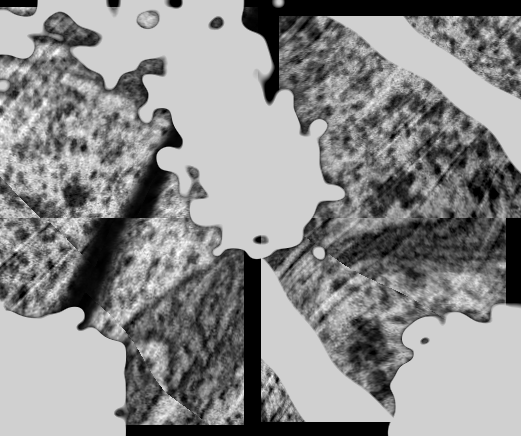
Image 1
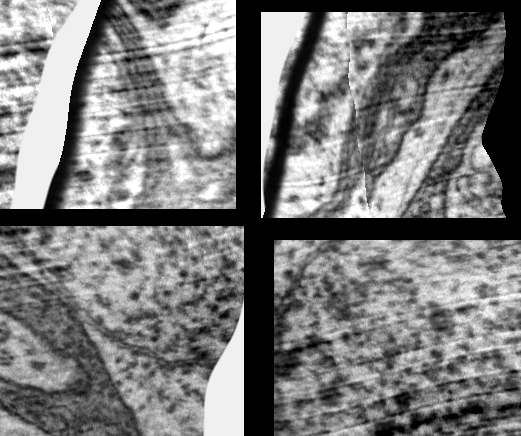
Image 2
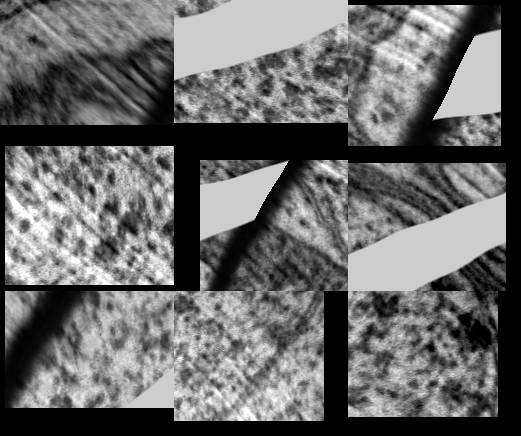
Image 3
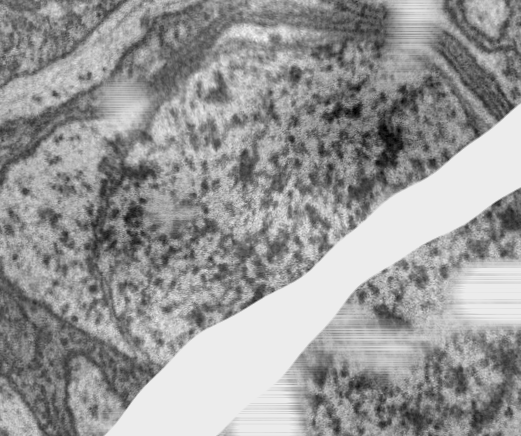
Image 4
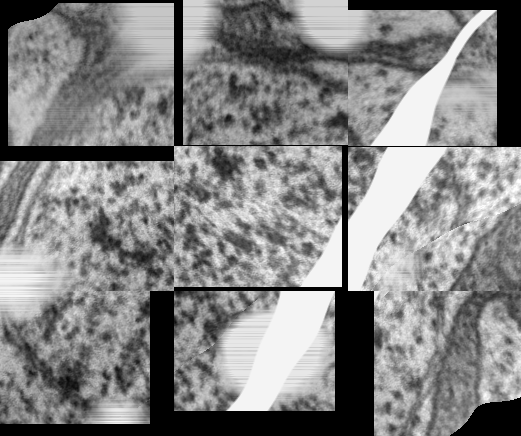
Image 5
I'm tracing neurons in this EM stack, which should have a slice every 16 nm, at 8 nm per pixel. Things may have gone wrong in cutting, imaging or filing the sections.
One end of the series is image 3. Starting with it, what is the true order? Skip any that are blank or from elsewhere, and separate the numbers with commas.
3, 2, 4, 5, 1

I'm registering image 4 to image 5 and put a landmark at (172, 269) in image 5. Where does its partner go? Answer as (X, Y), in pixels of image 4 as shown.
(346, 218)

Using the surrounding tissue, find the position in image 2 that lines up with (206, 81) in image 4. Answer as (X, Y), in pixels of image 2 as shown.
(368, 57)

